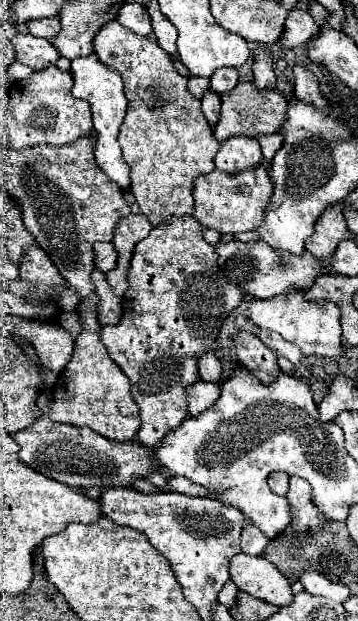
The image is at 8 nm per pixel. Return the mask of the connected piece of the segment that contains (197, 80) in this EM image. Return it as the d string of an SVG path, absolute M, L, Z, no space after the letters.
M189 77L187 79L187 89L189 89L189 93L193 95L193 97L197 97L197 99L201 99L203 97L203 93L209 89L209 79L203 79L203 77Z

